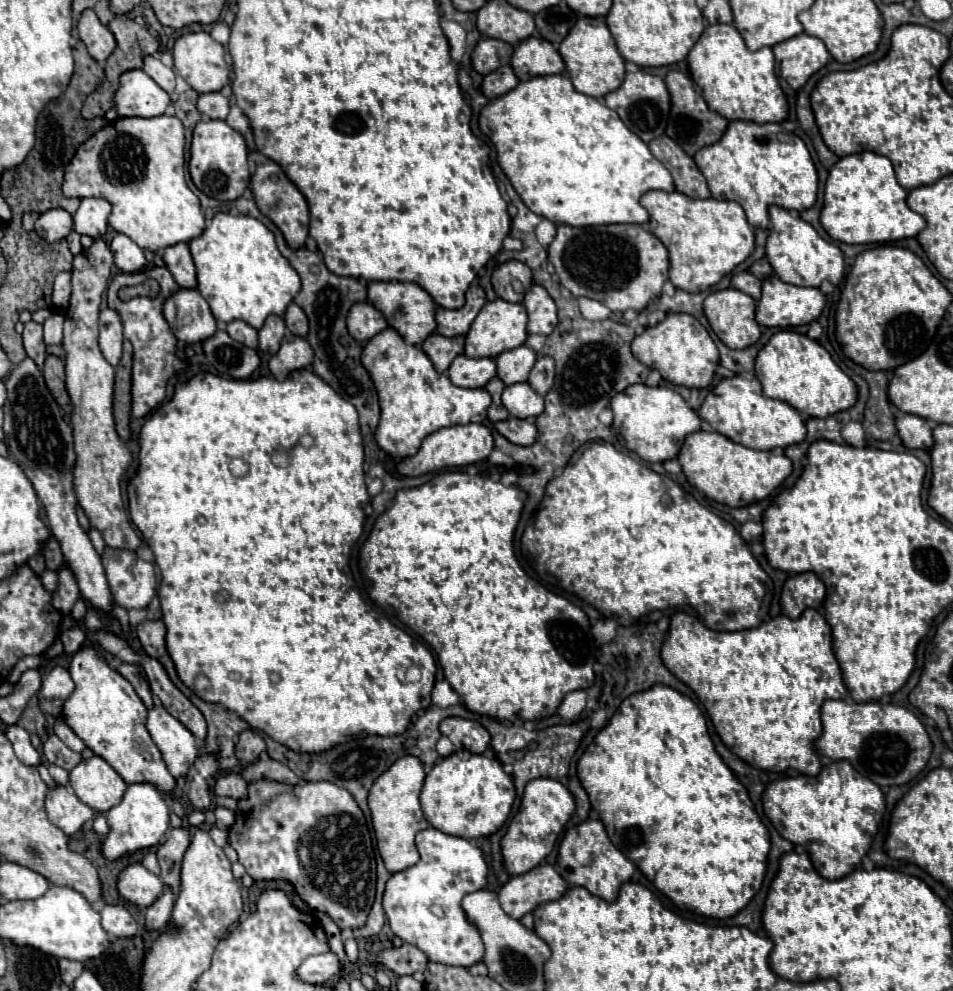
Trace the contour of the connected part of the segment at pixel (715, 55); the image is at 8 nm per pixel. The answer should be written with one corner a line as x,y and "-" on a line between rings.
709,25
687,57
693,83
699,87
711,109
727,121
781,123
787,117
789,105
775,75
775,55
771,47
749,51
735,25

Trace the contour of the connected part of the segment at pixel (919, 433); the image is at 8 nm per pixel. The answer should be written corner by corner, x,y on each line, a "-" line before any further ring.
897,415
897,431
903,445
909,449
931,449
933,447
933,425
917,415

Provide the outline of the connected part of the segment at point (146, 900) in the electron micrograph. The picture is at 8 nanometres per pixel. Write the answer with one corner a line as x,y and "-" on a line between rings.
131,863
119,873
117,889
129,903
139,907
149,907
161,895
163,883
141,863

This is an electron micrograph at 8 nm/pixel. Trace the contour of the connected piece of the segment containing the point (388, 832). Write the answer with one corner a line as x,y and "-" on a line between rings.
401,757
397,759
369,789
369,809
373,819
373,829
377,835
377,847
385,861
389,873
399,873
419,861
419,851
415,847
415,835
429,827
421,805
419,793
425,781
423,763
417,757

